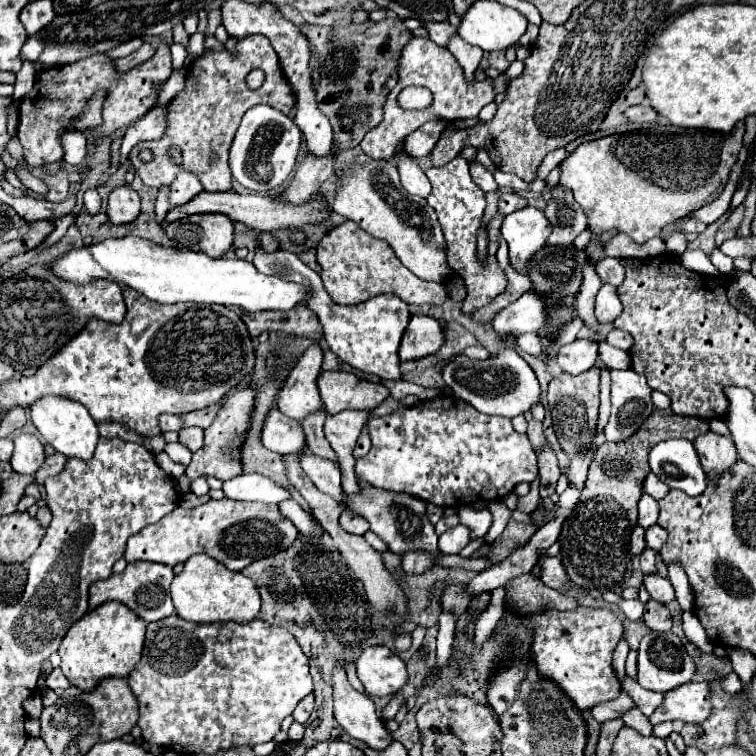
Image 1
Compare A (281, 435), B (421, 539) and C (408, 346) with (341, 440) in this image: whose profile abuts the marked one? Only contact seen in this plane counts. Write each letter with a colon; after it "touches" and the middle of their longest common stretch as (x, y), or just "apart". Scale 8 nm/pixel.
A: apart
B: touches (353, 494)
C: apart

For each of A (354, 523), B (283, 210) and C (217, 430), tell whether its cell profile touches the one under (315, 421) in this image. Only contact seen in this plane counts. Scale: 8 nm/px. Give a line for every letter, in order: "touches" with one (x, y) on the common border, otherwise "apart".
A: apart
B: apart
C: apart

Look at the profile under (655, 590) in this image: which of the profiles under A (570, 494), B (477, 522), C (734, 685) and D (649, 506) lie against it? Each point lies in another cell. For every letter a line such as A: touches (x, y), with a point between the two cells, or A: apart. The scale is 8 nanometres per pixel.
A: apart
B: apart
C: apart
D: apart

